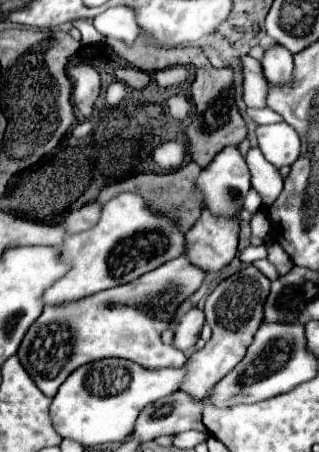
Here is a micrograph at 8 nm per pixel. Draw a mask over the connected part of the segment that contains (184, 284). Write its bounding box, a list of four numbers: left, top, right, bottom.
[17,257,207,397]

